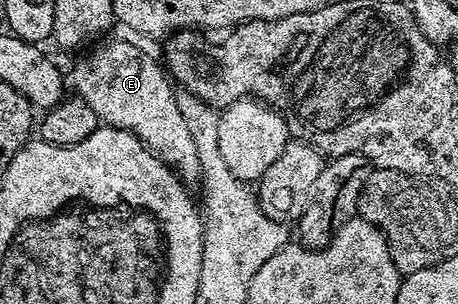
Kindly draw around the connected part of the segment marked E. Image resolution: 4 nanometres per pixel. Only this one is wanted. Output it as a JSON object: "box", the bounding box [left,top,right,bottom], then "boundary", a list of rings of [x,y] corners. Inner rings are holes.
{"box":[73,41,200,178],"boundary":[[[105,41],[95,44],[95,49],[87,57],[75,63],[73,92],[96,111],[103,126],[123,129],[139,137],[151,153],[161,157],[183,178],[197,178],[200,166],[196,143],[192,141],[184,115],[176,105],[176,89],[163,66],[159,62],[158,66],[144,50],[137,49],[130,41]]]}

